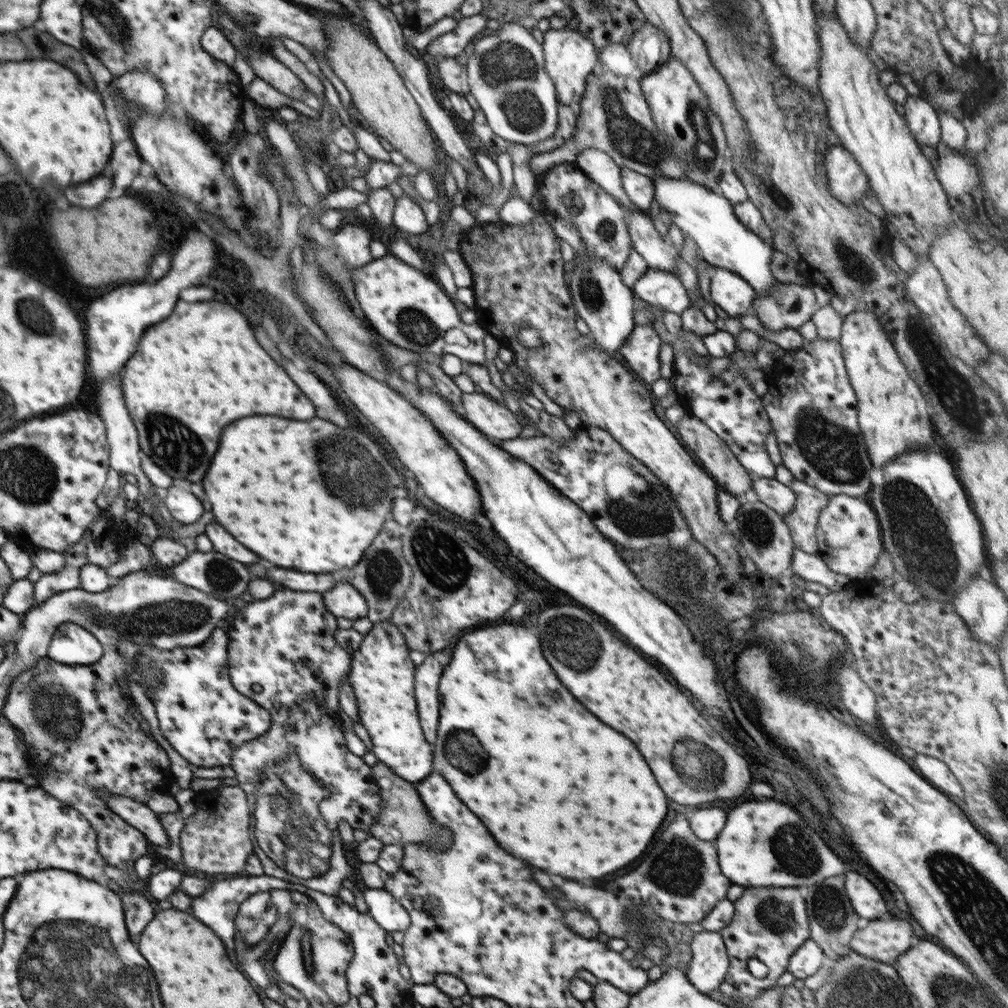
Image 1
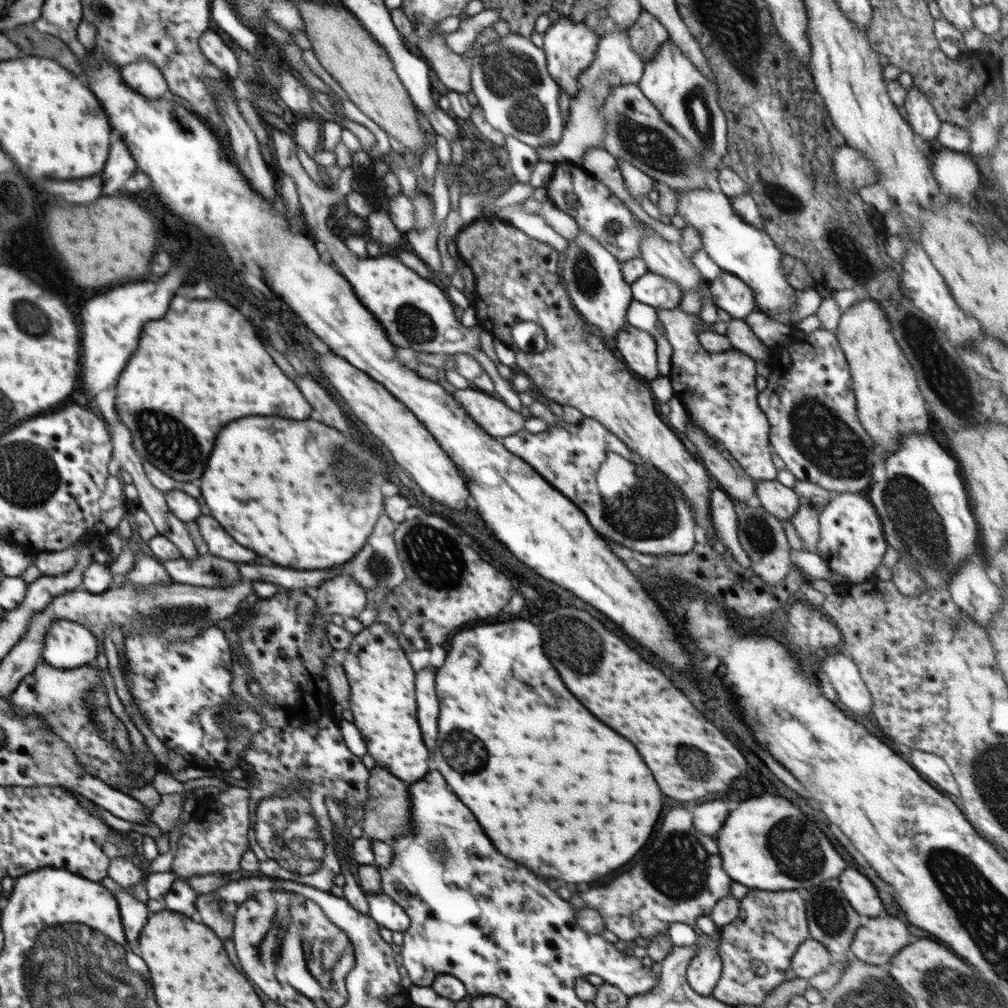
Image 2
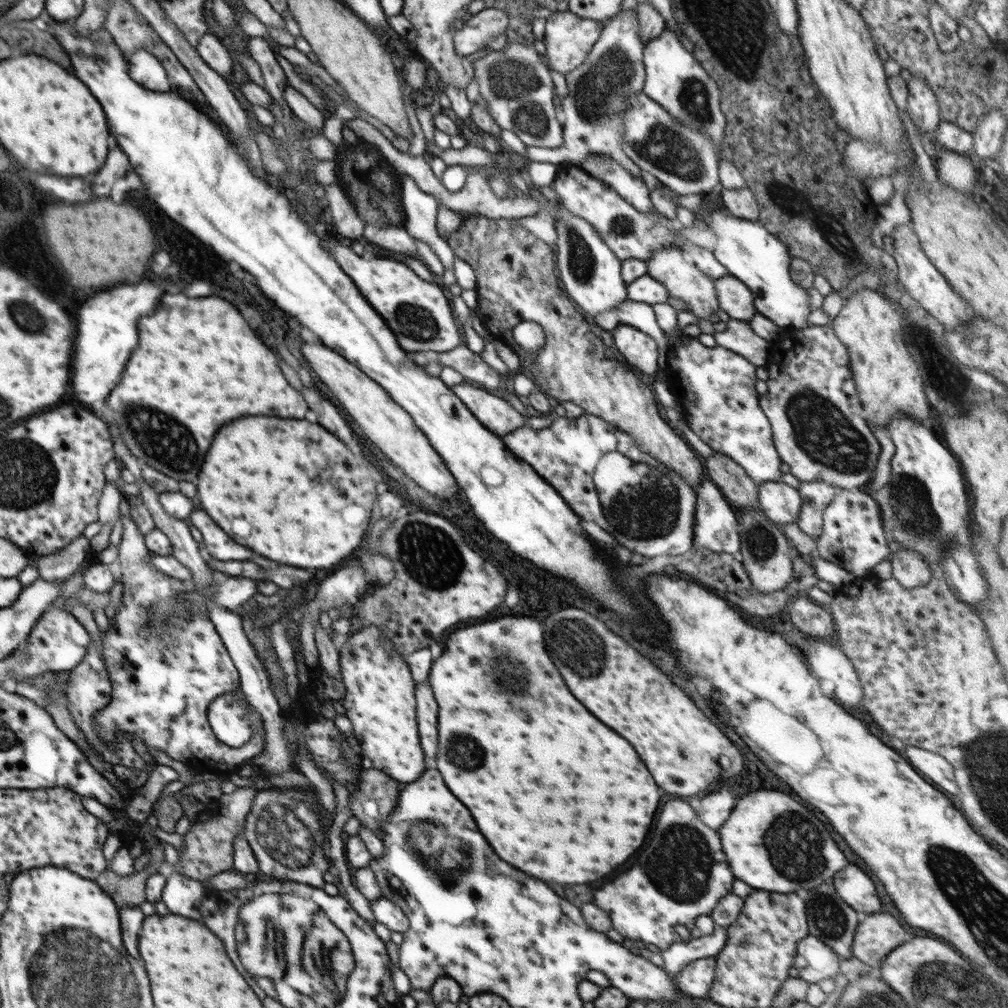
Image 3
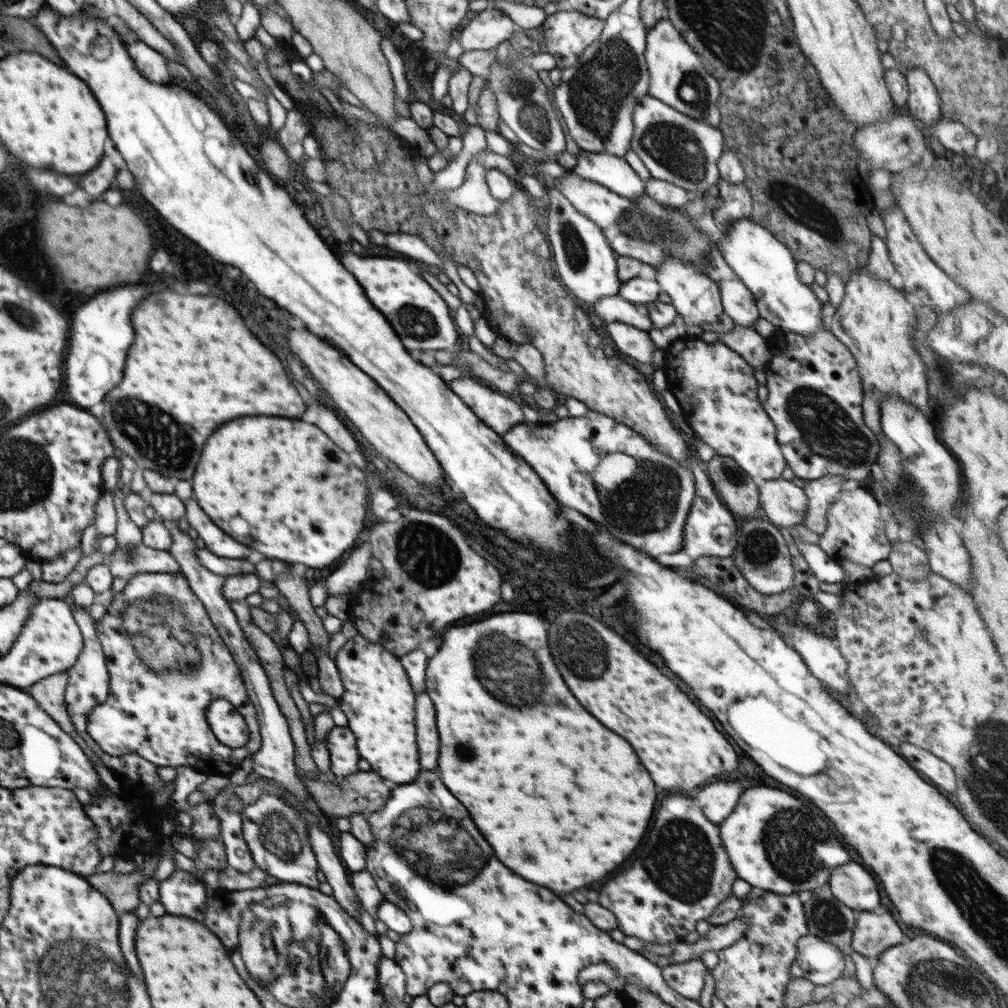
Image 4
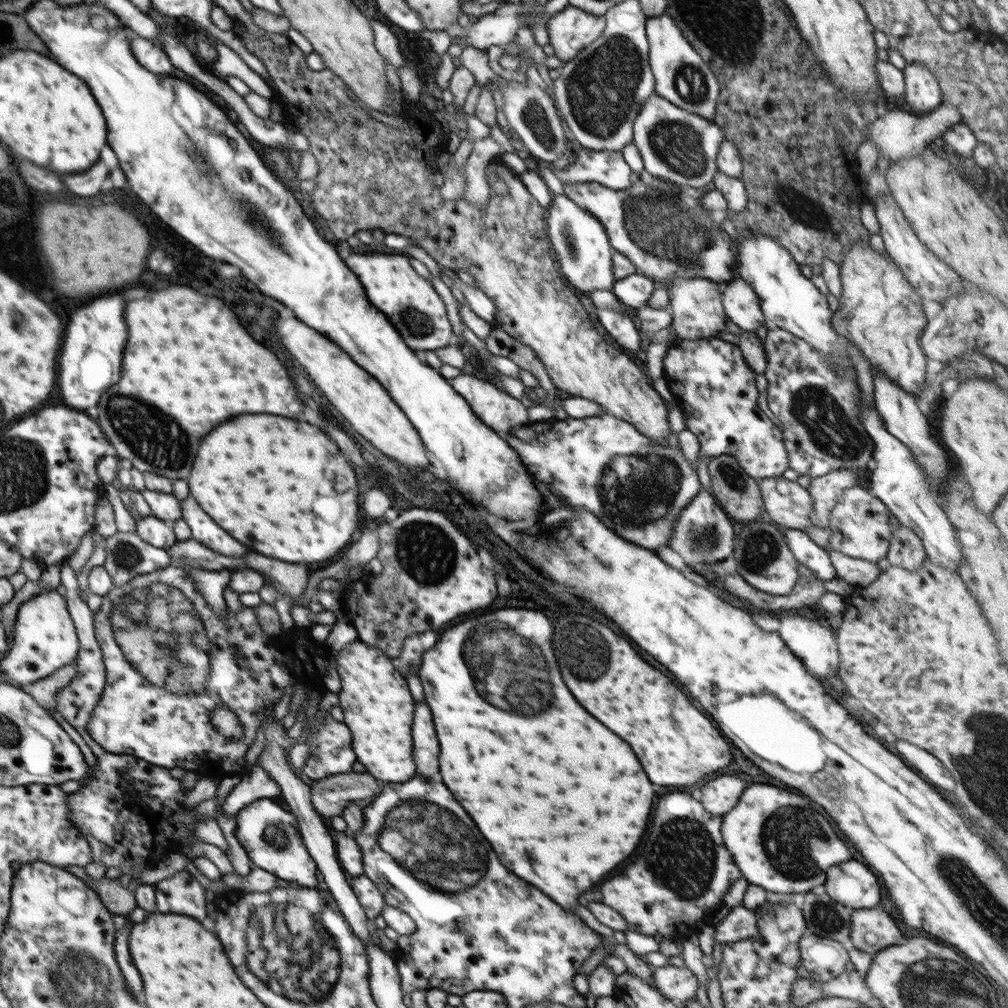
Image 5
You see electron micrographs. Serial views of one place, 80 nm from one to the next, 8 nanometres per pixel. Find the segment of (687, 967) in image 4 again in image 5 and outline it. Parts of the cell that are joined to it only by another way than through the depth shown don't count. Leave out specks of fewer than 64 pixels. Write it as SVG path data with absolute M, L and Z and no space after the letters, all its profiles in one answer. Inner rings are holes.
M667 965L653 968L652 978L656 983L656 990L667 1000L686 1004L689 1000L696 999L700 982L687 967L675 968Z

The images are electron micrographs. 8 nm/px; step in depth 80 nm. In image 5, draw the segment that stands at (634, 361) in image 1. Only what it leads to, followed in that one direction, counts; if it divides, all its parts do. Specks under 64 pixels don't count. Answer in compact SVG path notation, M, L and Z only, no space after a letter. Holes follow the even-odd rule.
M600 307L597 308L597 315L608 334L624 349L636 352L639 348L643 348L642 334L640 334L640 330L636 329L629 316L617 312L617 310L600 309Z

